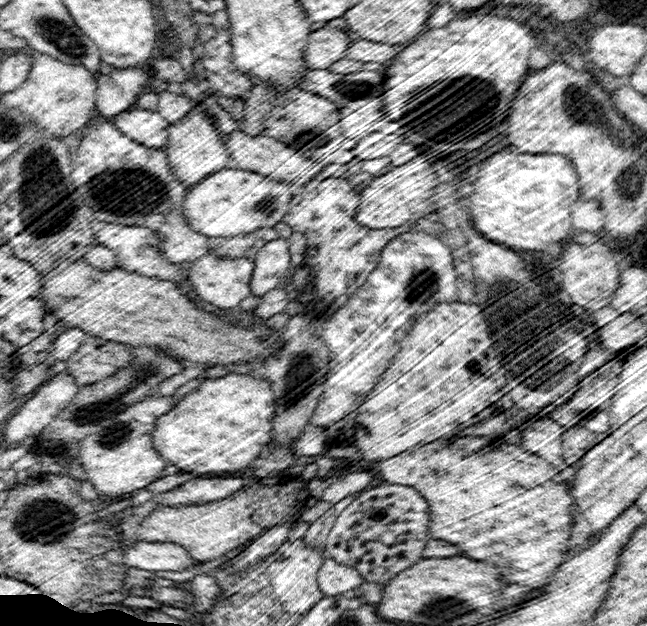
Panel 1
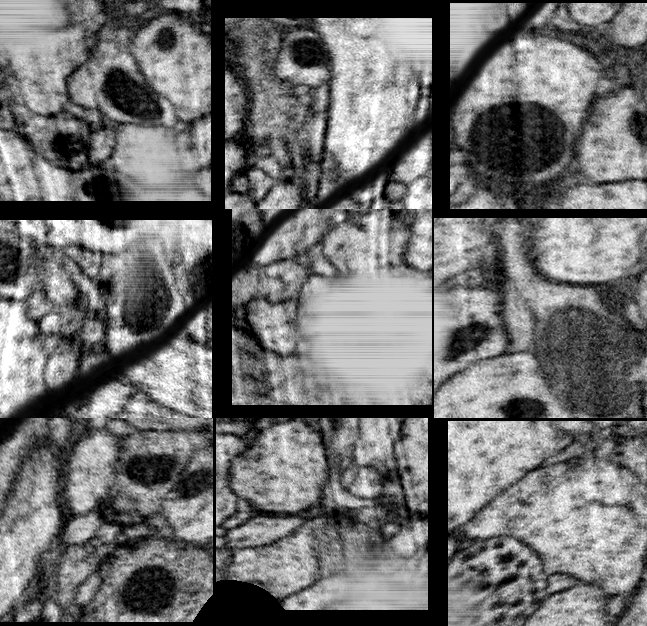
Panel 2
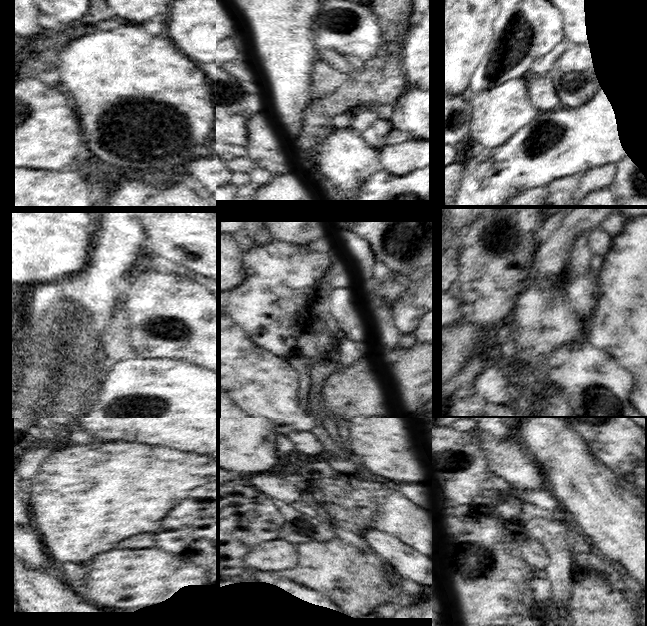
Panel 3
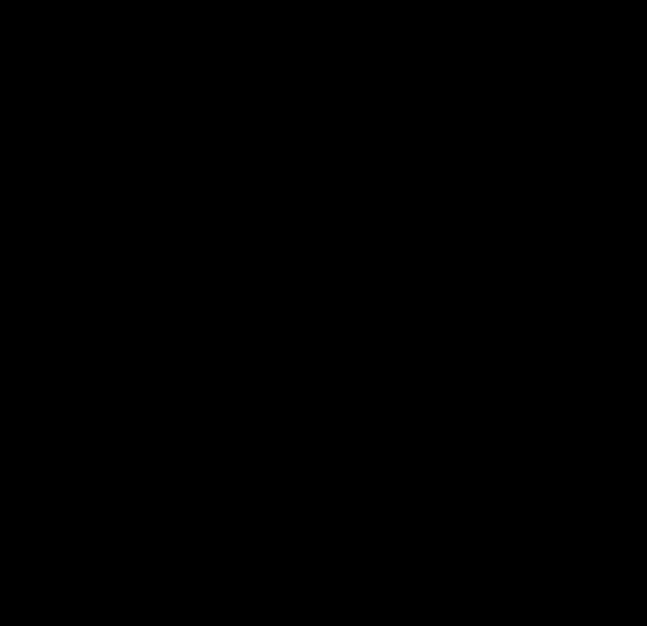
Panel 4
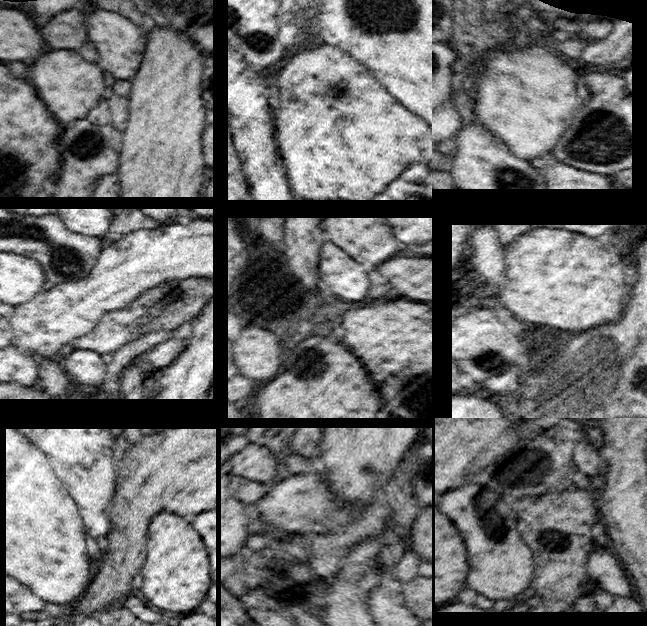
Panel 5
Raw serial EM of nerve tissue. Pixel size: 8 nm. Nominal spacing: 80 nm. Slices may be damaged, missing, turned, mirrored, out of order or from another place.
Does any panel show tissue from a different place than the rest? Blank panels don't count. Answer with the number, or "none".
none

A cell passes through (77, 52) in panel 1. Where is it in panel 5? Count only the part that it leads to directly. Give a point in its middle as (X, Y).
(613, 135)

